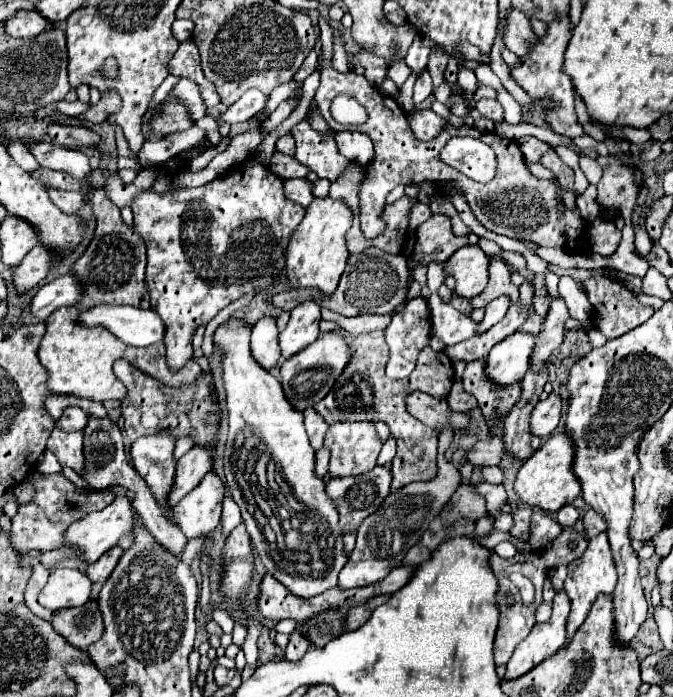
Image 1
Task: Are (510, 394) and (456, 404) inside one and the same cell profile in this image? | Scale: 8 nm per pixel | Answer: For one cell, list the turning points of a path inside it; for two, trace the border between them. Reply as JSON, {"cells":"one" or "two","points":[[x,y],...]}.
{"cells":"two","points":[[462,378],[464,389],[477,399],[477,405]]}

